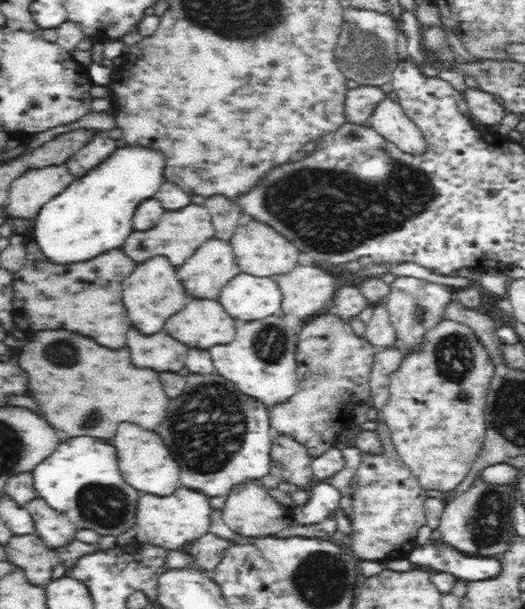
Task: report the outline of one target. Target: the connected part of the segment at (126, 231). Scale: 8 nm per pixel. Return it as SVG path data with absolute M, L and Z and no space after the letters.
M128 145L118 148L108 163L81 176L40 207L27 236L30 243L36 244L44 261L53 266L74 266L121 249L134 230L132 219L138 203L154 198L165 181L163 168L163 157L152 150Z

